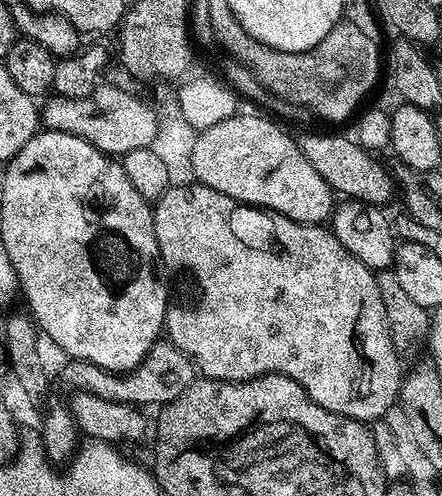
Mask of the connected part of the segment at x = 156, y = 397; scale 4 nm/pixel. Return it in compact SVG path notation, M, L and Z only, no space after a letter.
M159 342L152 346L152 350L143 360L139 368L125 374L115 374L106 372L100 366L96 366L87 360L65 361L62 368L62 380L70 388L76 388L79 393L87 392L92 396L99 396L105 400L115 400L116 402L131 403L137 394L138 388L146 388L146 400L150 404L165 406L172 403L188 386L196 379L196 365L189 356L184 355L175 344L169 342Z

